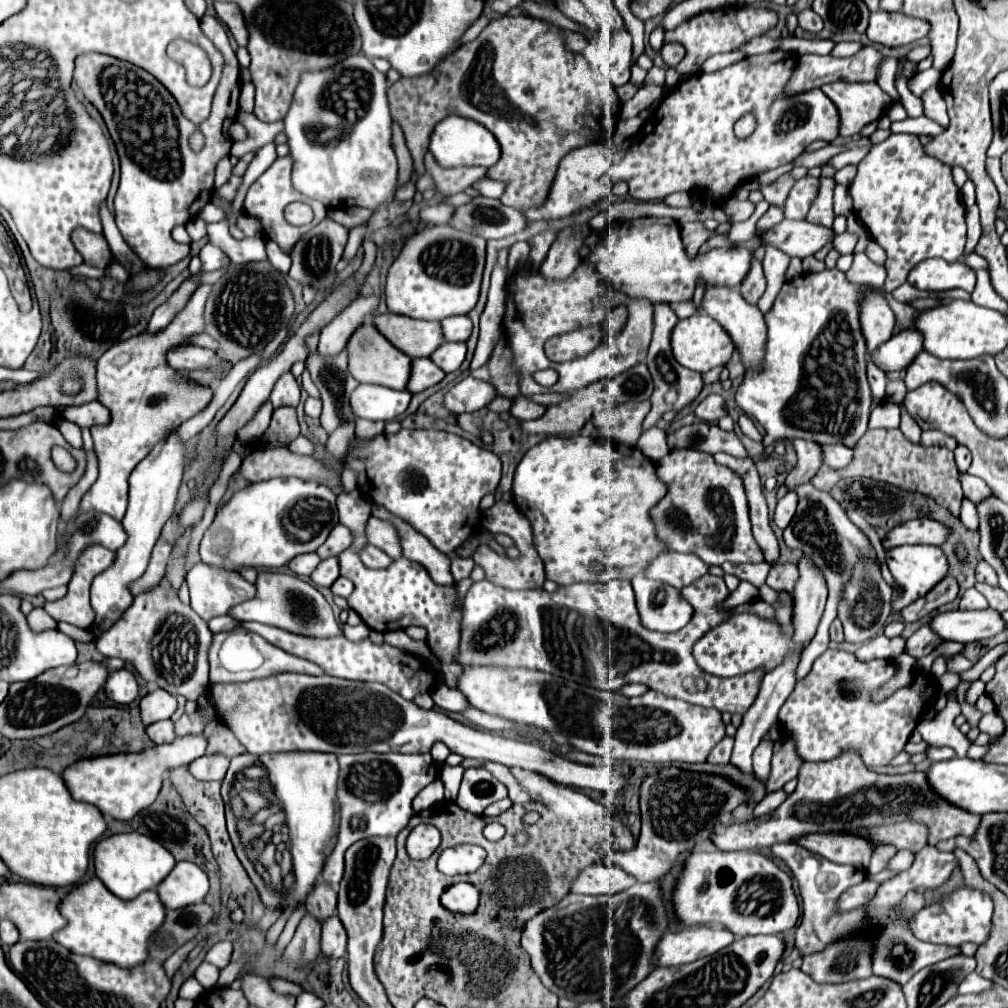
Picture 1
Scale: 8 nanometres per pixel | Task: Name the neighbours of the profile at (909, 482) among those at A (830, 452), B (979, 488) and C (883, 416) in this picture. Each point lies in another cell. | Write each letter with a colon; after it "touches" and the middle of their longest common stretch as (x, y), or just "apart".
A: touches (844, 467)
B: touches (960, 484)
C: touches (884, 428)

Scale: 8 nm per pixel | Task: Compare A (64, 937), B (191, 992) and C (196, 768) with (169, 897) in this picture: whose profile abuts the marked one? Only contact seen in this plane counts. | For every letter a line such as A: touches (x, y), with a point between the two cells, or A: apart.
A: touches (161, 900)
B: apart
C: apart

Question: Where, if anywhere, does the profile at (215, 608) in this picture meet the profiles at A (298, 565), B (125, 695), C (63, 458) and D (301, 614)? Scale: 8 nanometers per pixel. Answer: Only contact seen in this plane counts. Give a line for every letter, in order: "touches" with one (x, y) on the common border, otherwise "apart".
A: apart
B: apart
C: apart
D: touches (245, 600)

